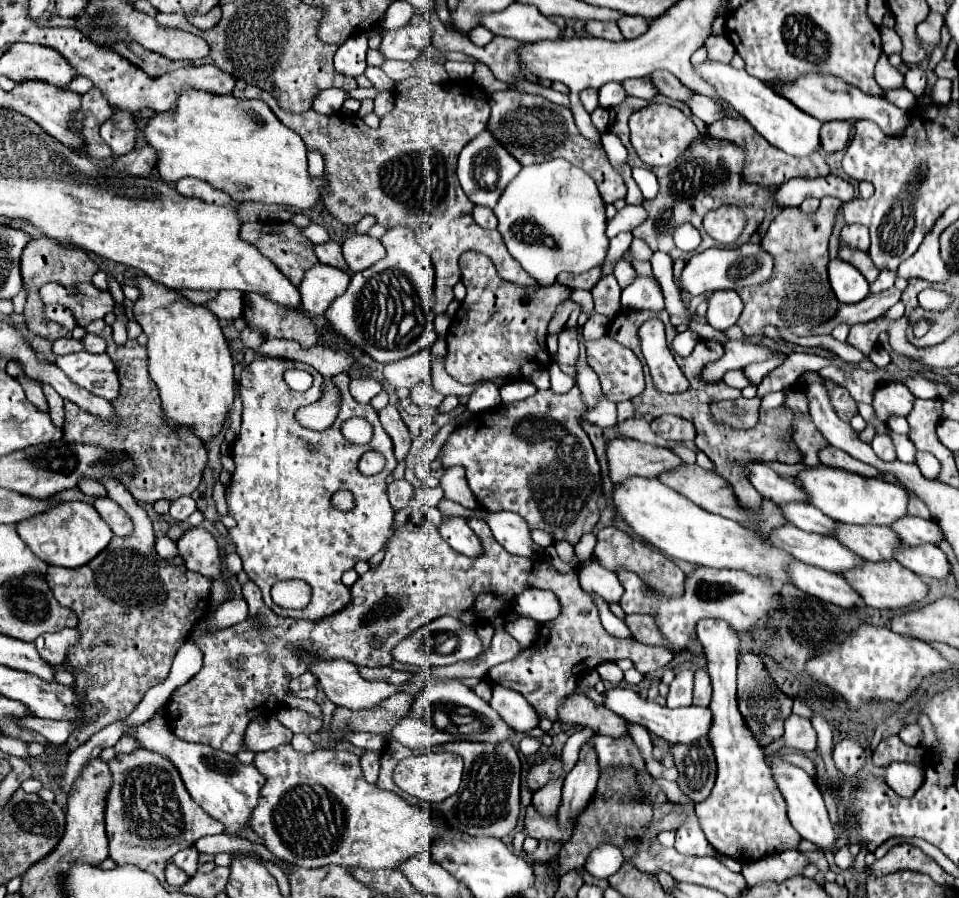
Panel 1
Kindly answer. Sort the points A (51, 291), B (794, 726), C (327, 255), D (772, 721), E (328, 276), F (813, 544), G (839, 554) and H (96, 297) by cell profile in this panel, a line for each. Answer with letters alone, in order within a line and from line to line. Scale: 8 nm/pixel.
A H
B
C
D
E
F G

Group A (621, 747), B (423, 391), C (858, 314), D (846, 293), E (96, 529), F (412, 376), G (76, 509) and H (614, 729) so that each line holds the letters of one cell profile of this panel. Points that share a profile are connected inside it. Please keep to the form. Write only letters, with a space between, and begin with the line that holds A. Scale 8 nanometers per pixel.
A
B
C
D
E G
F
H

